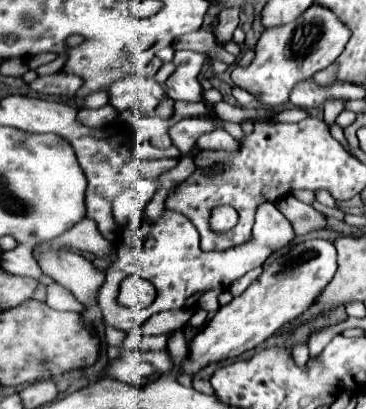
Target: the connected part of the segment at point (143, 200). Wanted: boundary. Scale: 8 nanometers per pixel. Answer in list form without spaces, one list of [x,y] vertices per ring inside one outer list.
[[[139,180],[131,188],[121,192],[113,202],[113,216],[115,216],[117,224],[139,228],[145,206],[153,198],[157,186],[159,184],[155,180]]]

